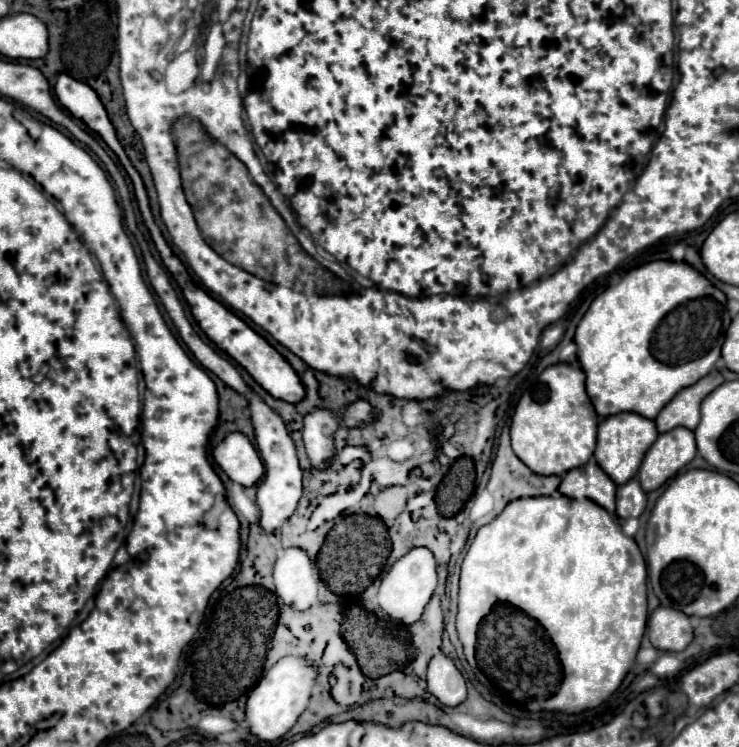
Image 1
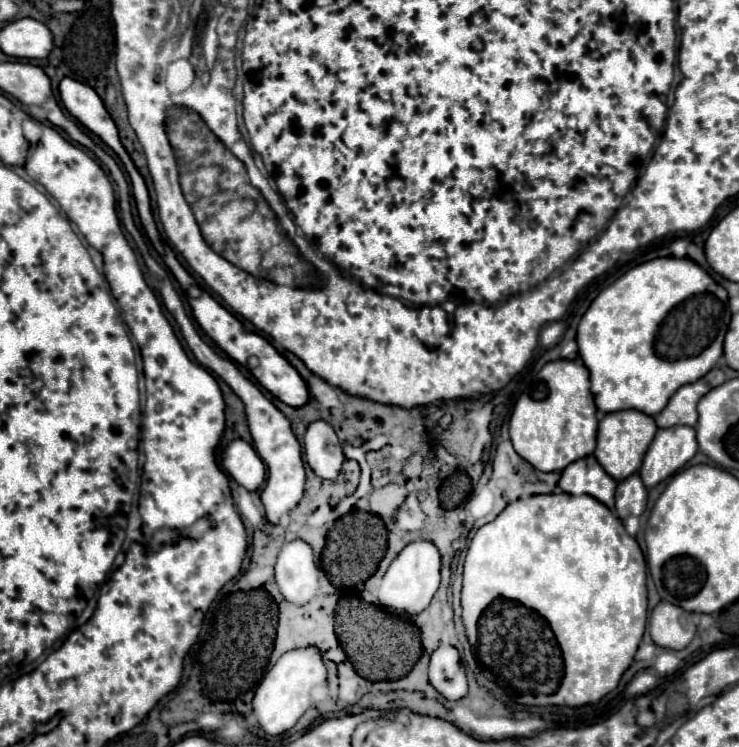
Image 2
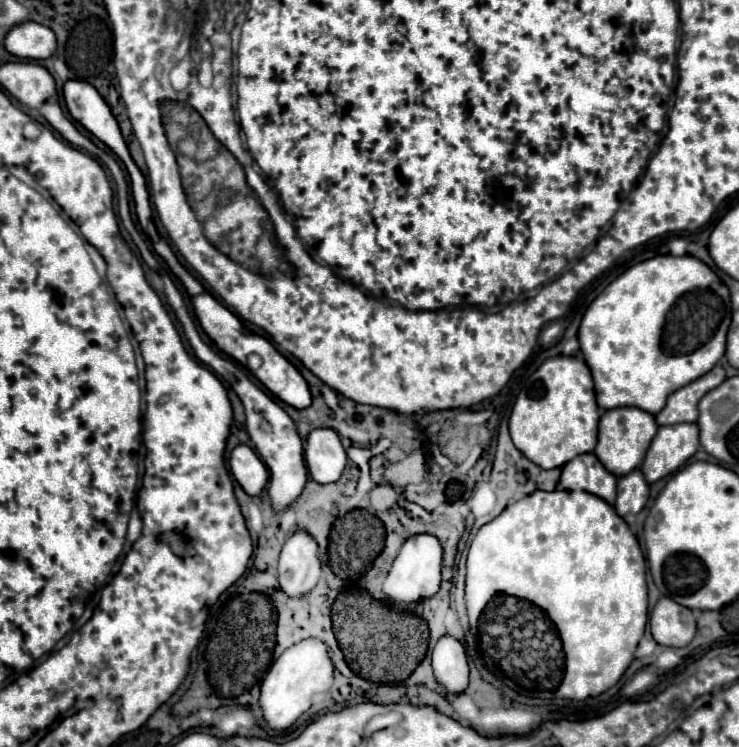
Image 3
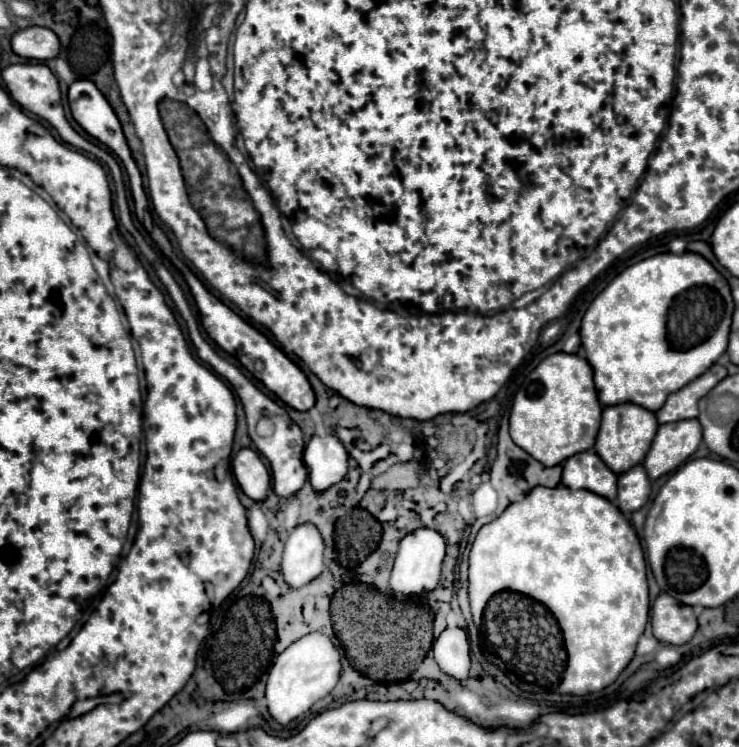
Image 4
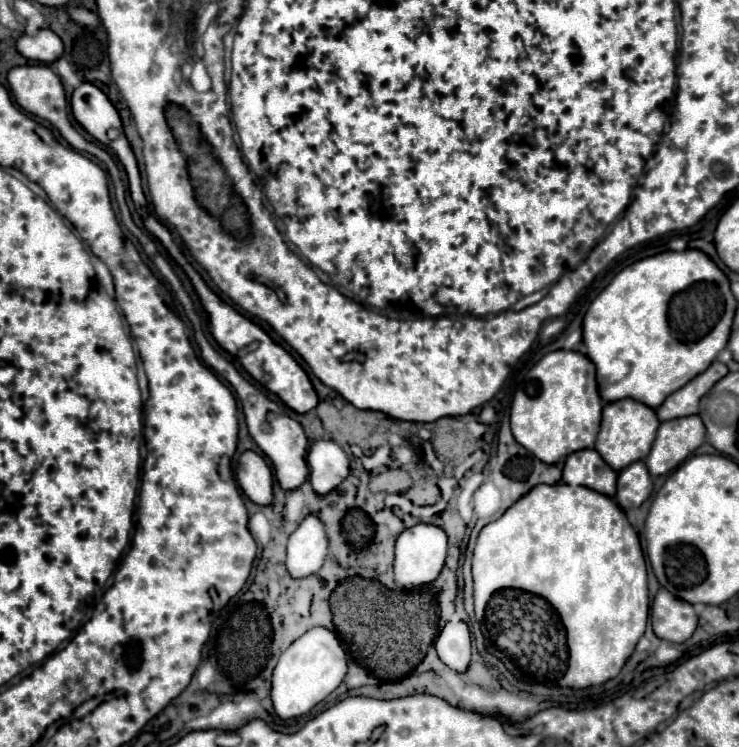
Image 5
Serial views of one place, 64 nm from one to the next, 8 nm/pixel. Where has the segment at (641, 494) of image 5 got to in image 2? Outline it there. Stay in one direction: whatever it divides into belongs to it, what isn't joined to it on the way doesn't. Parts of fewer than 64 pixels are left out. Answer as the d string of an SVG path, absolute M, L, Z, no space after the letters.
M638 474L618 482L615 495L615 512L624 520L628 516L640 516L646 508L646 488Z

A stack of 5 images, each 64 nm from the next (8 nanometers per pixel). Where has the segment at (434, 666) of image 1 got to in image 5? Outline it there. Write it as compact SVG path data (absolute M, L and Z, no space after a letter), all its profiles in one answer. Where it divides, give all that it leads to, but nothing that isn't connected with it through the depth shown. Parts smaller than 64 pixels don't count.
M462 620L448 622L434 642L438 658L456 672L466 672L470 664L470 628Z

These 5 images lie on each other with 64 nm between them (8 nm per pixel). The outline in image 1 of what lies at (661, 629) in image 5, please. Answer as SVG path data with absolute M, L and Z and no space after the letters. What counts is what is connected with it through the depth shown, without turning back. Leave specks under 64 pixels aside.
M658 606L648 620L648 638L654 648L680 652L692 642L692 622L676 608Z

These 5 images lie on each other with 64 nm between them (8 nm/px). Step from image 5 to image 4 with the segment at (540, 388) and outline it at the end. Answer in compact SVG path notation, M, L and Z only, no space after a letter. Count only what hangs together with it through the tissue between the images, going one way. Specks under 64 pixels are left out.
M558 352L544 358L538 364L538 368L530 372L526 388L516 394L512 412L510 412L510 436L514 444L520 444L520 448L524 448L530 456L536 456L540 464L550 468L550 466L562 464L566 458L574 456L576 452L586 452L594 446L596 434L600 428L600 414L602 414L602 406L598 402L590 364L576 354Z

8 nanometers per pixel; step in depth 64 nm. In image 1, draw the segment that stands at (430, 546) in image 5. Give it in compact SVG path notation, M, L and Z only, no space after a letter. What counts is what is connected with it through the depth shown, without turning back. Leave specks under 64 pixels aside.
M414 548L406 556L402 556L382 578L382 586L378 592L378 602L382 614L398 626L412 626L420 620L428 600L436 588L436 560L428 548Z

